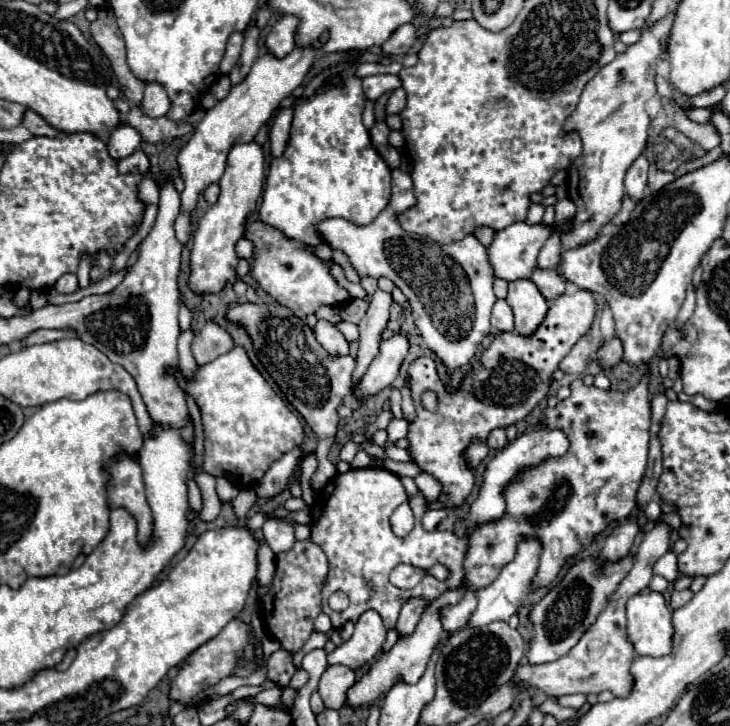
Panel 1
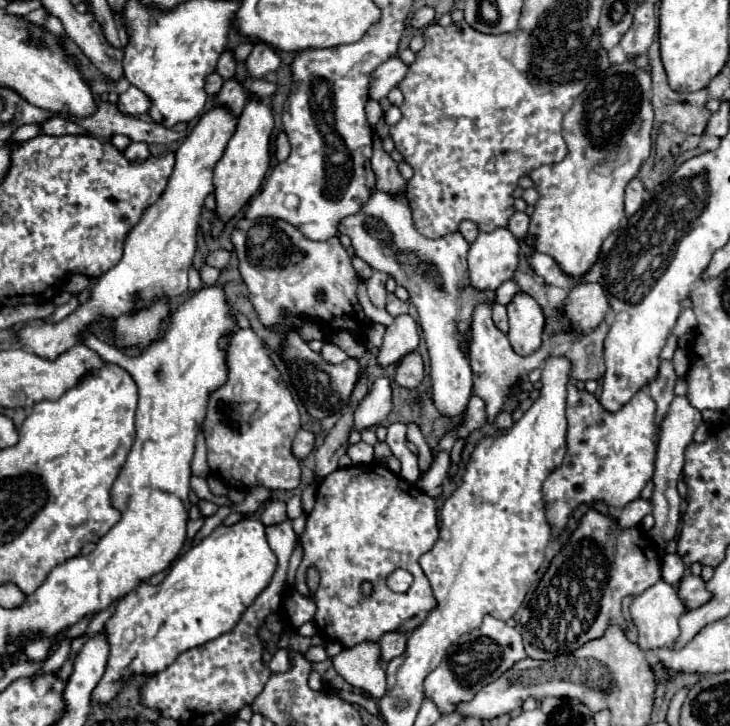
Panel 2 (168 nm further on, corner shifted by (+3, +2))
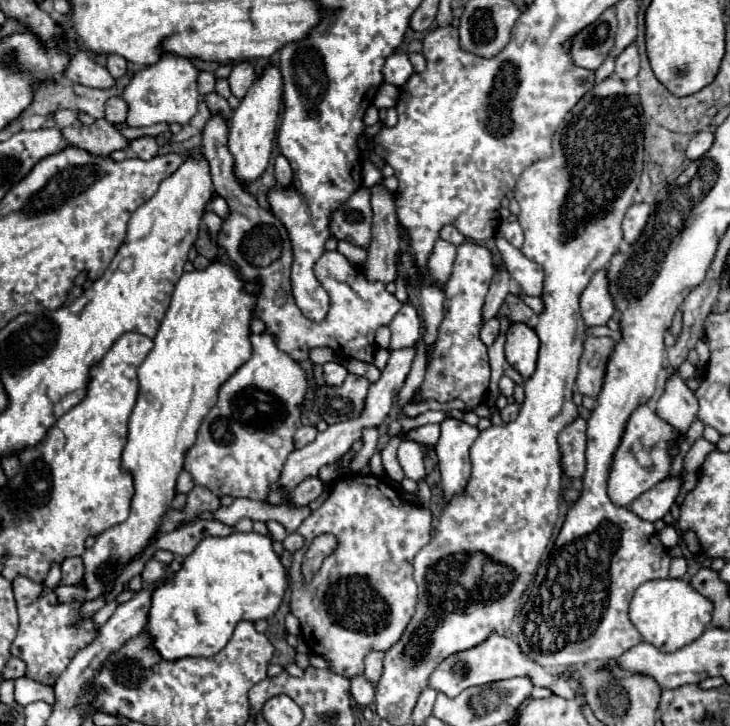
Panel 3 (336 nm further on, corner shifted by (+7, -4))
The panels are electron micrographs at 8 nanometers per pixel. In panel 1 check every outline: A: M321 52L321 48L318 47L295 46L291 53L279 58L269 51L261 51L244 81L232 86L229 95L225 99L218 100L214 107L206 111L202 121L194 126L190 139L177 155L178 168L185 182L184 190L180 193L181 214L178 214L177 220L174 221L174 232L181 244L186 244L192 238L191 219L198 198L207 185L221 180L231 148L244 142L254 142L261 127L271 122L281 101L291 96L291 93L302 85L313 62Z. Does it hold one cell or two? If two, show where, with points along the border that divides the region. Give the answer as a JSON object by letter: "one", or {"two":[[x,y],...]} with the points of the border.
{"A":"one"}

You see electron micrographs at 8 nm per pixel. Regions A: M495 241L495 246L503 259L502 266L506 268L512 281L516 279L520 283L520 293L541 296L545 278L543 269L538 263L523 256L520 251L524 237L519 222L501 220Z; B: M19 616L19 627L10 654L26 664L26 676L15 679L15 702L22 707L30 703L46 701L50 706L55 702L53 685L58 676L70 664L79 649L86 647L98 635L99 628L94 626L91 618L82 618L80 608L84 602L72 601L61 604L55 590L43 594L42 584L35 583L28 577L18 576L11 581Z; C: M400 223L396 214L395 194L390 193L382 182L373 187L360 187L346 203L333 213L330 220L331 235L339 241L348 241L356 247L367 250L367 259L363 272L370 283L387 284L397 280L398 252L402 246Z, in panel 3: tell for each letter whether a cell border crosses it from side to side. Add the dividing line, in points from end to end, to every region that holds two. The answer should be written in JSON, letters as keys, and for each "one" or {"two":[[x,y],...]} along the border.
{"A":{"two":[[499,231],[512,245],[519,248]]},"B":{"two":[[25,676],[39,682],[52,686]]},"C":{"two":[[369,188],[372,235],[367,250]]}}

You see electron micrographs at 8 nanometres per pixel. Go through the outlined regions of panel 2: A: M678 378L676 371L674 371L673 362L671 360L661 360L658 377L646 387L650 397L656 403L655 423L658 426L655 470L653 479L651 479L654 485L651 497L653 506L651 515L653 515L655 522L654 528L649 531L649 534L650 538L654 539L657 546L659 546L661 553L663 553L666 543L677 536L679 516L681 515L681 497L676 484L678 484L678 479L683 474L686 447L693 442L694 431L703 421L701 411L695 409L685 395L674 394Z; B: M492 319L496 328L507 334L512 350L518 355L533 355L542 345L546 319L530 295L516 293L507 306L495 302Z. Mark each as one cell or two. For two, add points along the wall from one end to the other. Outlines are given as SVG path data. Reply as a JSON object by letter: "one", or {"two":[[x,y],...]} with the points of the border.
{"A":{"two":[[675,395],[669,403],[658,427]]},"B":{"two":[[507,306],[508,320],[507,334]]}}

